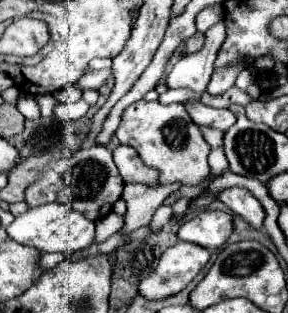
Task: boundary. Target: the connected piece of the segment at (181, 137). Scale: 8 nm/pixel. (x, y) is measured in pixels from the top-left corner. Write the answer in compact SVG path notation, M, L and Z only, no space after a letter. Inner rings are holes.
M139 100L131 104L123 112L123 120L117 128L117 138L121 144L127 144L137 150L143 162L157 168L161 172L159 184L199 184L209 176L209 144L203 140L197 124L191 120L184 104L173 103L169 105Z

